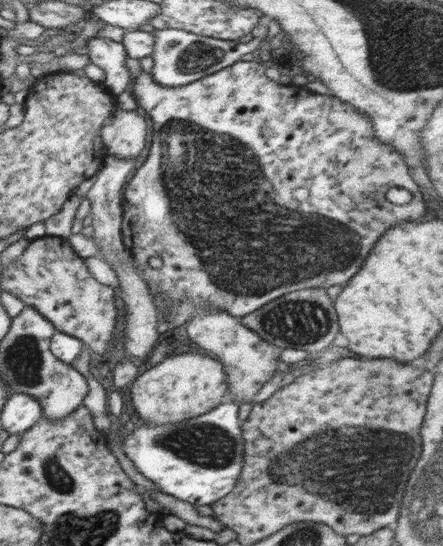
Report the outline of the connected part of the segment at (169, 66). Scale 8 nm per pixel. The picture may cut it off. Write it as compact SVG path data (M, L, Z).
M157 29L153 35L155 43L151 56L154 59L154 66L150 73L155 83L159 83L159 86L165 86L165 88L188 85L241 61L243 55L259 48L267 36L253 38L248 43L236 43L233 40L205 37L181 29Z

